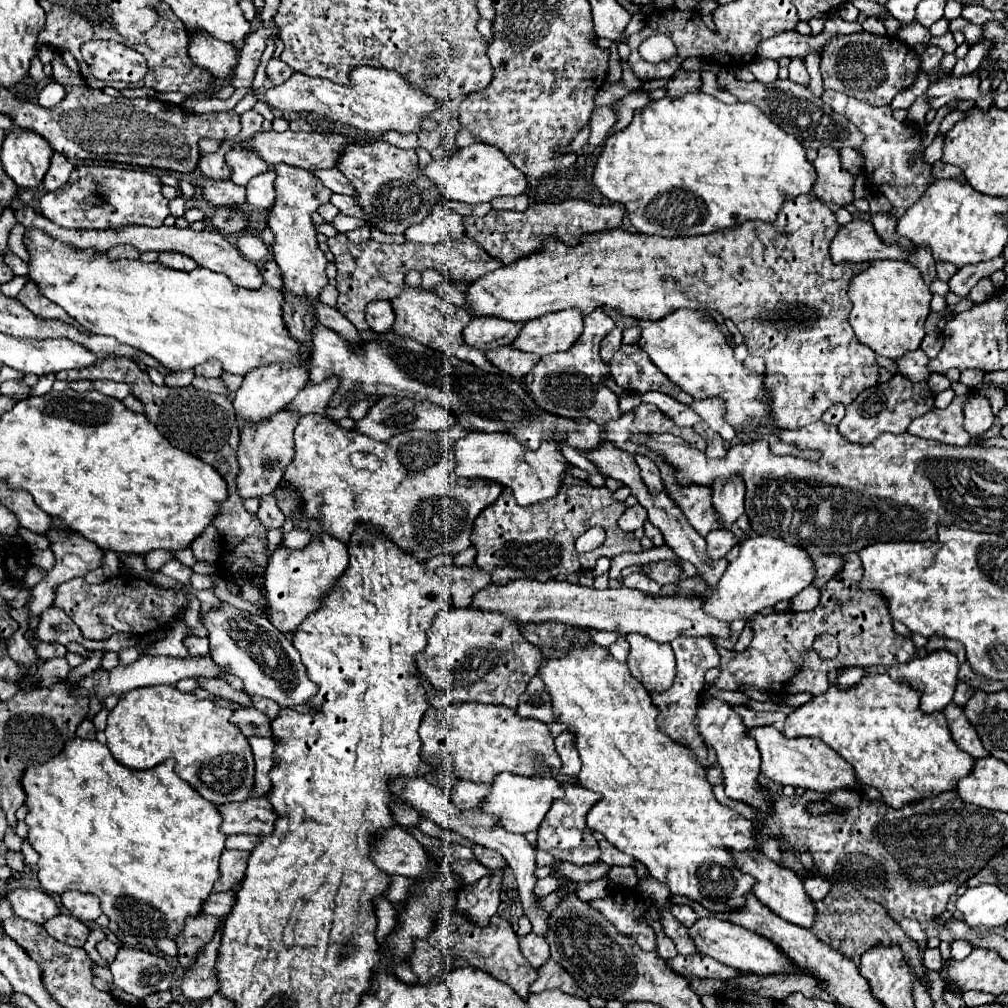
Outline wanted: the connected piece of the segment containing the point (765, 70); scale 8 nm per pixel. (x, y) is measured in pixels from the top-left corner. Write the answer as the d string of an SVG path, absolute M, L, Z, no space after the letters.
M754 58L750 64L748 64L748 70L756 76L758 82L764 82L764 84L770 84L778 78L778 62L770 62L766 58Z

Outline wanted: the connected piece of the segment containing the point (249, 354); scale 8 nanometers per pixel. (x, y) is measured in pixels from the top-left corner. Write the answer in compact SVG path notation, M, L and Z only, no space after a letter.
M38 228L26 230L24 246L30 254L28 278L50 302L62 306L70 318L74 318L88 332L114 336L116 340L154 356L172 372L190 370L210 358L220 360L226 372L242 376L270 362L300 362L300 346L288 336L282 320L282 292L268 284L264 284L260 290L248 290L232 284L224 274L200 266L192 272L180 272L158 262L148 264L142 260L110 260L106 252L66 246L56 238L48 238L46 230Z

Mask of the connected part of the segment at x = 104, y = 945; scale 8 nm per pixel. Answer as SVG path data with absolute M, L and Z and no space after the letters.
M102 940L102 942L96 944L96 950L100 952L100 956L102 956L108 964L111 964L116 958L118 944L114 944L114 942L110 942L110 940Z

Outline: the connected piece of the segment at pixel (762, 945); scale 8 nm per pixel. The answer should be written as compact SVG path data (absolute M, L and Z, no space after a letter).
M714 916L708 918L698 918L694 922L694 926L688 928L688 934L696 946L696 952L710 956L726 966L738 968L742 972L754 972L754 974L778 974L778 972L790 972L790 970L798 970L790 960L786 960L786 956L774 946L770 944L770 940L762 938L760 934L752 934L750 930L736 926L728 920L720 920Z

